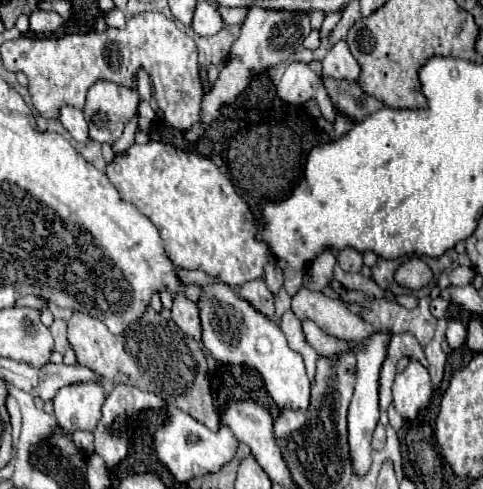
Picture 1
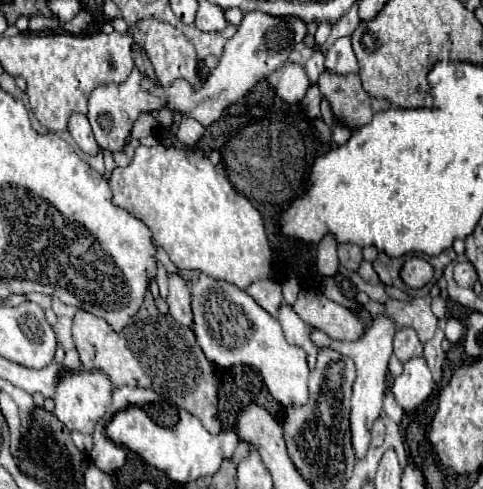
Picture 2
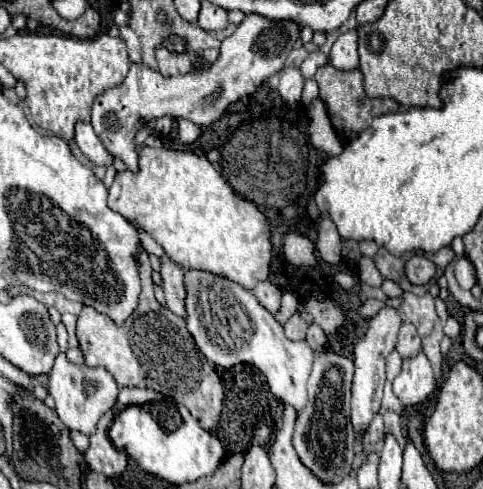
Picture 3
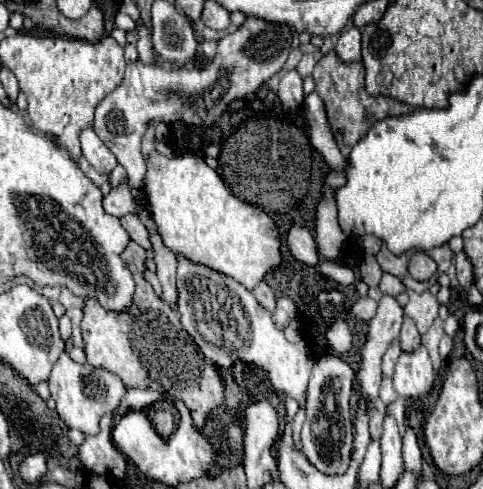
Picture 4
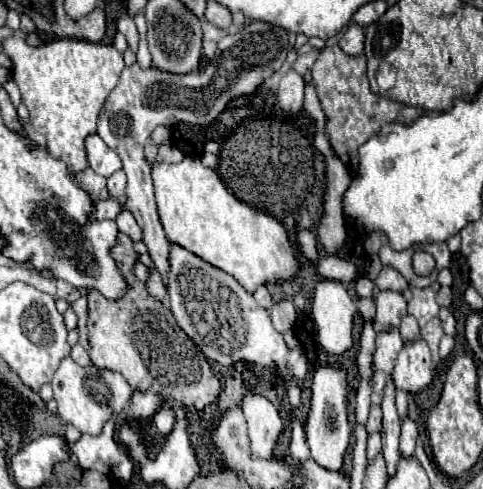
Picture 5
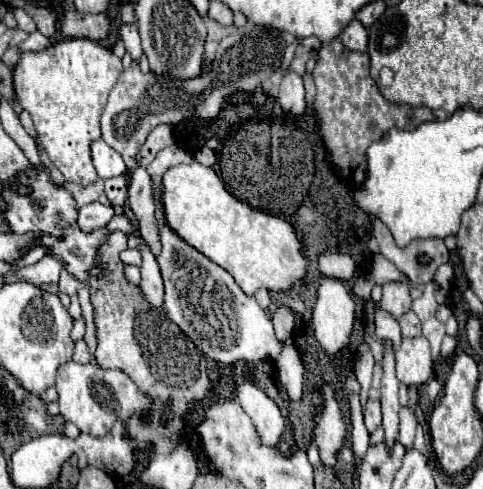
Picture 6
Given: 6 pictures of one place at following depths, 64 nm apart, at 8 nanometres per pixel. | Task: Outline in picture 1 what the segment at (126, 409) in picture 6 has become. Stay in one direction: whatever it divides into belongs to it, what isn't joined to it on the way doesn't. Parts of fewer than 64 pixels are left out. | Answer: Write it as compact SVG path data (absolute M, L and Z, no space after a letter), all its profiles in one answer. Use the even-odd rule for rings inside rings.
M76 382L60 388L52 402L56 420L66 432L92 432L102 418L104 400L102 382Z

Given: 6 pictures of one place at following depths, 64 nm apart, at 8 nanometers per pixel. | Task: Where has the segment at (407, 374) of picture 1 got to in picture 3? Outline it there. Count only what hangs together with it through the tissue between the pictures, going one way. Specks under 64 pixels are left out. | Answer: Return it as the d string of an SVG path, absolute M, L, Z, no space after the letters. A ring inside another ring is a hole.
M420 352L414 358L404 358L402 370L392 384L394 384L394 394L400 398L404 406L414 406L422 402L436 388L434 374L424 352Z

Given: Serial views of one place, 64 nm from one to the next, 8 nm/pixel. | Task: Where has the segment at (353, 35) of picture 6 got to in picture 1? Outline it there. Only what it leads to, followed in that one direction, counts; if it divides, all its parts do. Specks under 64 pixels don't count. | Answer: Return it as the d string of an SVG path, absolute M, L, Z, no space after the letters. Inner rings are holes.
M340 40L330 48L326 58L322 60L322 76L332 76L336 80L358 80L360 66L348 50L348 44Z

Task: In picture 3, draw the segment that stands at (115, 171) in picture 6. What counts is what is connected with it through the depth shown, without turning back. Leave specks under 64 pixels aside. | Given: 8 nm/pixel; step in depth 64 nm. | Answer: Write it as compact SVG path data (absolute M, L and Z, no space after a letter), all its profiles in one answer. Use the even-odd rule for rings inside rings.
M76 124L76 144L82 154L96 166L110 166L114 162L112 154L102 146L90 124Z

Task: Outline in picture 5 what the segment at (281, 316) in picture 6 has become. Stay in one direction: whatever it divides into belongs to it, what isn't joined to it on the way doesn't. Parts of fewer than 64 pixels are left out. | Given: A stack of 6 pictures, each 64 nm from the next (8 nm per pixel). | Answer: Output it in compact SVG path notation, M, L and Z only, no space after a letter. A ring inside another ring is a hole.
M282 300L282 302L274 304L272 310L270 310L270 314L272 314L272 324L274 324L274 328L276 328L280 334L284 334L286 330L290 330L290 328L294 326L296 310L294 310L294 304L292 304L292 302Z

